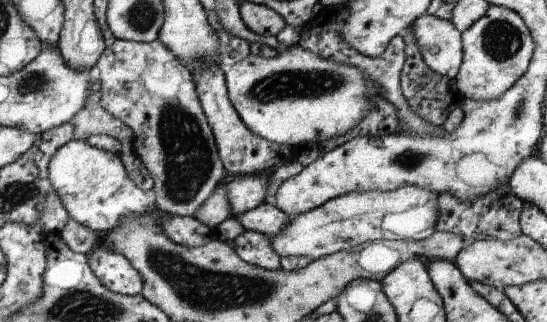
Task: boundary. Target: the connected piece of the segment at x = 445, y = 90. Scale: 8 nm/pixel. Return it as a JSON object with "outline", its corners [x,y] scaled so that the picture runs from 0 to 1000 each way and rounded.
{"outline":[[[755,81],[737,96],[735,112],[742,127],[742,205],[735,220],[733,264],[737,289],[751,326],[751,339],[777,370],[781,382],[804,394],[821,370],[824,345],[832,332],[843,332],[843,298],[837,292],[837,273],[832,270],[828,252],[817,236],[806,233],[803,224],[792,220],[781,202],[779,183],[759,109],[755,109]]]}

